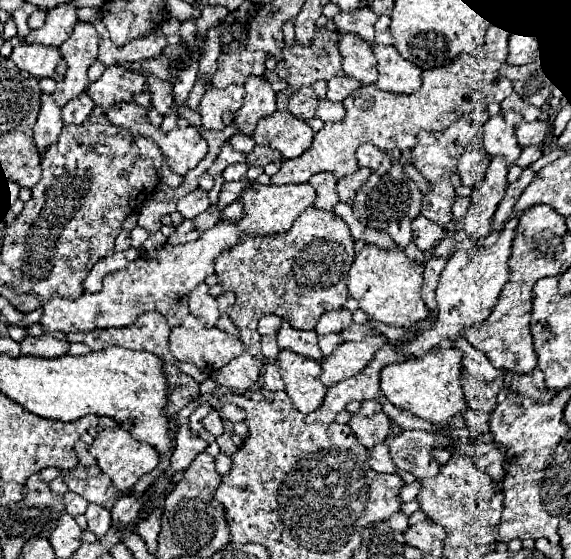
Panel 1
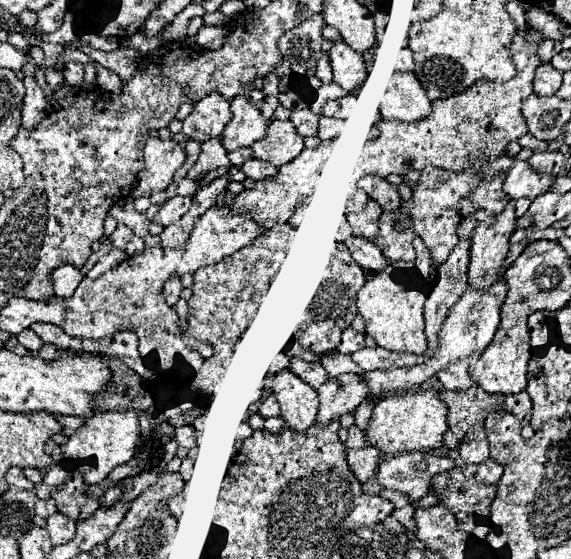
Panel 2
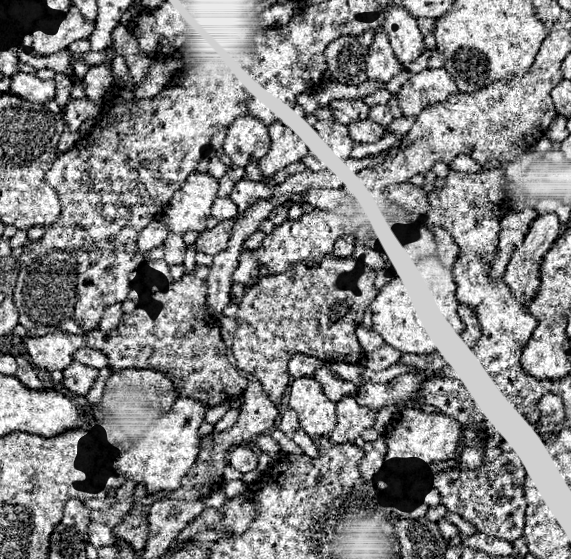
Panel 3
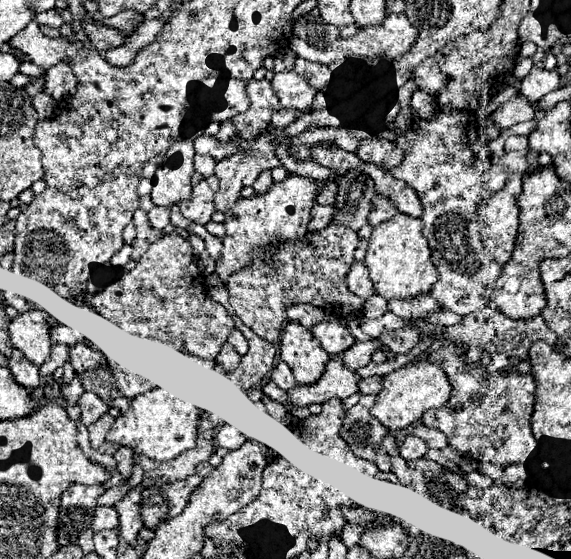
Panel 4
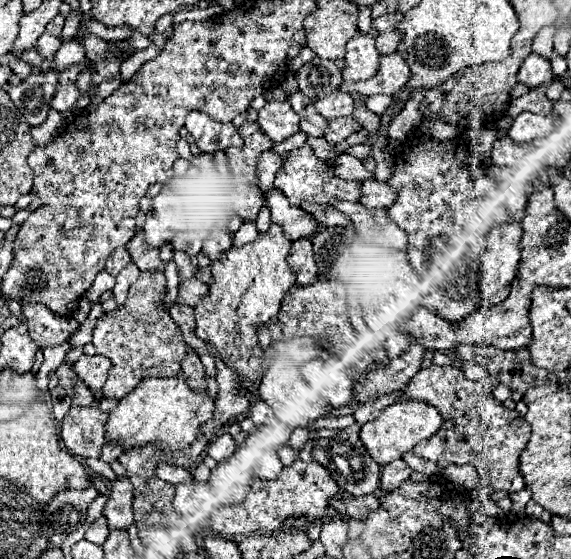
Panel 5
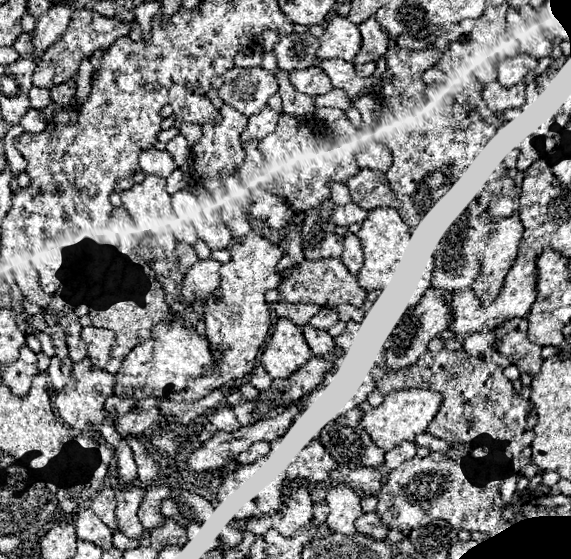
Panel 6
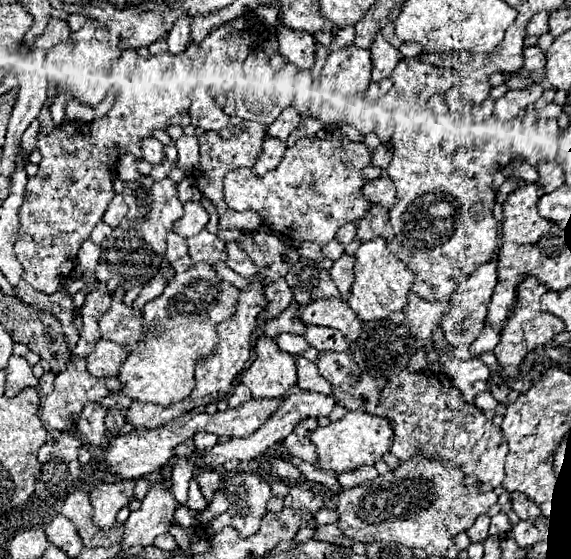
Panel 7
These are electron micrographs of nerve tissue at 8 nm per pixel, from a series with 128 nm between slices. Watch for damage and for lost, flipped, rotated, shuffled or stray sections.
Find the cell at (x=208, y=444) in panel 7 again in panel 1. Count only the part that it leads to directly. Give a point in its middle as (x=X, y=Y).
(x=213, y=423)

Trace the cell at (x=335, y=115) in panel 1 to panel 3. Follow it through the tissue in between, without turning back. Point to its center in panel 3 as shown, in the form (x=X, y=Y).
(x=401, y=126)

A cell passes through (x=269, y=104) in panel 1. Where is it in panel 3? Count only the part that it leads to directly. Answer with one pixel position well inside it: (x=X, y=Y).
(x=287, y=147)

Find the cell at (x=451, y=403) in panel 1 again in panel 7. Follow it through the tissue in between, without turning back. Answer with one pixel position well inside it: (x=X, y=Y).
(x=359, y=439)

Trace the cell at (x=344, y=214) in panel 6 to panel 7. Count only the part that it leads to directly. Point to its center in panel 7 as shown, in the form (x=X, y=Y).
(x=334, y=251)

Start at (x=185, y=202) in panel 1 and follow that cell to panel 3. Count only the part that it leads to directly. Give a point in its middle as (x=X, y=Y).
(x=211, y=242)

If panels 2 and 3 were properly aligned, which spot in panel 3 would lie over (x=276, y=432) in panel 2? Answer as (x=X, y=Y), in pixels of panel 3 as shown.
(x=301, y=438)

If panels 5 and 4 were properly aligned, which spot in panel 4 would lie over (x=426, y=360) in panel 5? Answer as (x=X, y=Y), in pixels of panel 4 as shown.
(x=433, y=335)

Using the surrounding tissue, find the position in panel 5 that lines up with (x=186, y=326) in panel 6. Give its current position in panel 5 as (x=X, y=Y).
(x=188, y=359)

